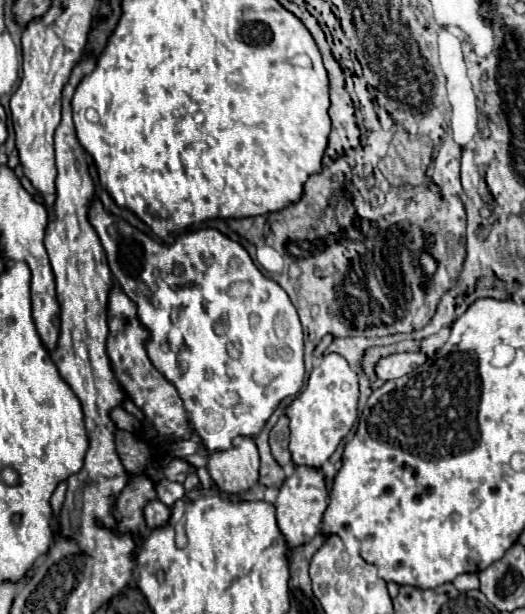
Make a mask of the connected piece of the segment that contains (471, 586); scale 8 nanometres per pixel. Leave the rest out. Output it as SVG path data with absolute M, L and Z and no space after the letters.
M461 574L453 580L453 586L461 592L475 590L475 588L479 588L479 578L477 578L477 574Z

